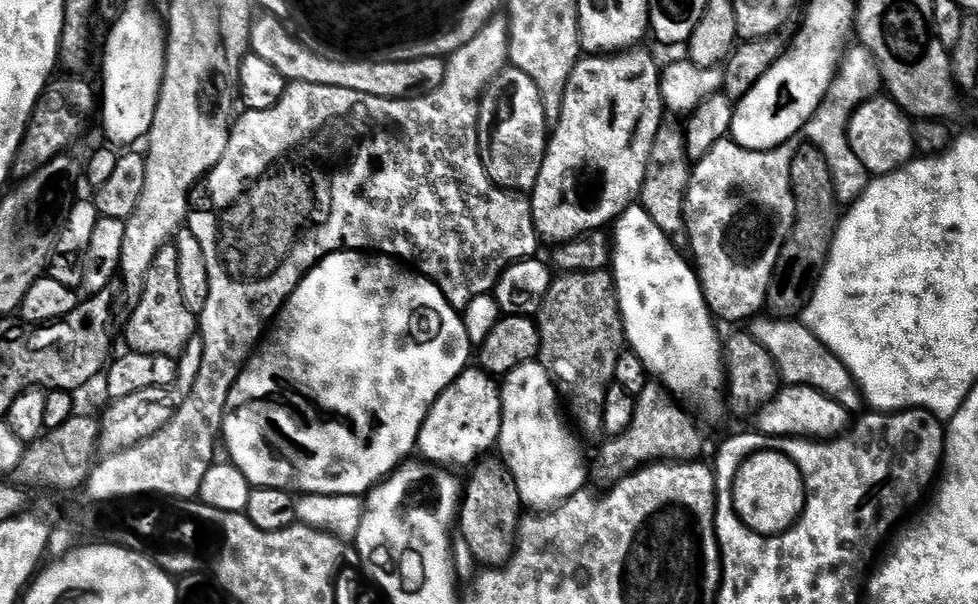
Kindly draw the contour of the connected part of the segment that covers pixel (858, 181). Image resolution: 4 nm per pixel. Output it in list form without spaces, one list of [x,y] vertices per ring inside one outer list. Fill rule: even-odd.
[[[852,46],[847,49],[841,63],[840,71],[832,82],[832,89],[820,104],[820,109],[815,112],[804,128],[803,135],[807,143],[816,145],[821,150],[826,150],[828,165],[832,171],[832,183],[836,185],[836,199],[841,205],[851,205],[858,199],[868,186],[870,173],[858,162],[858,158],[848,142],[848,122],[868,100],[881,95],[884,80],[878,70],[878,62],[863,46]]]

